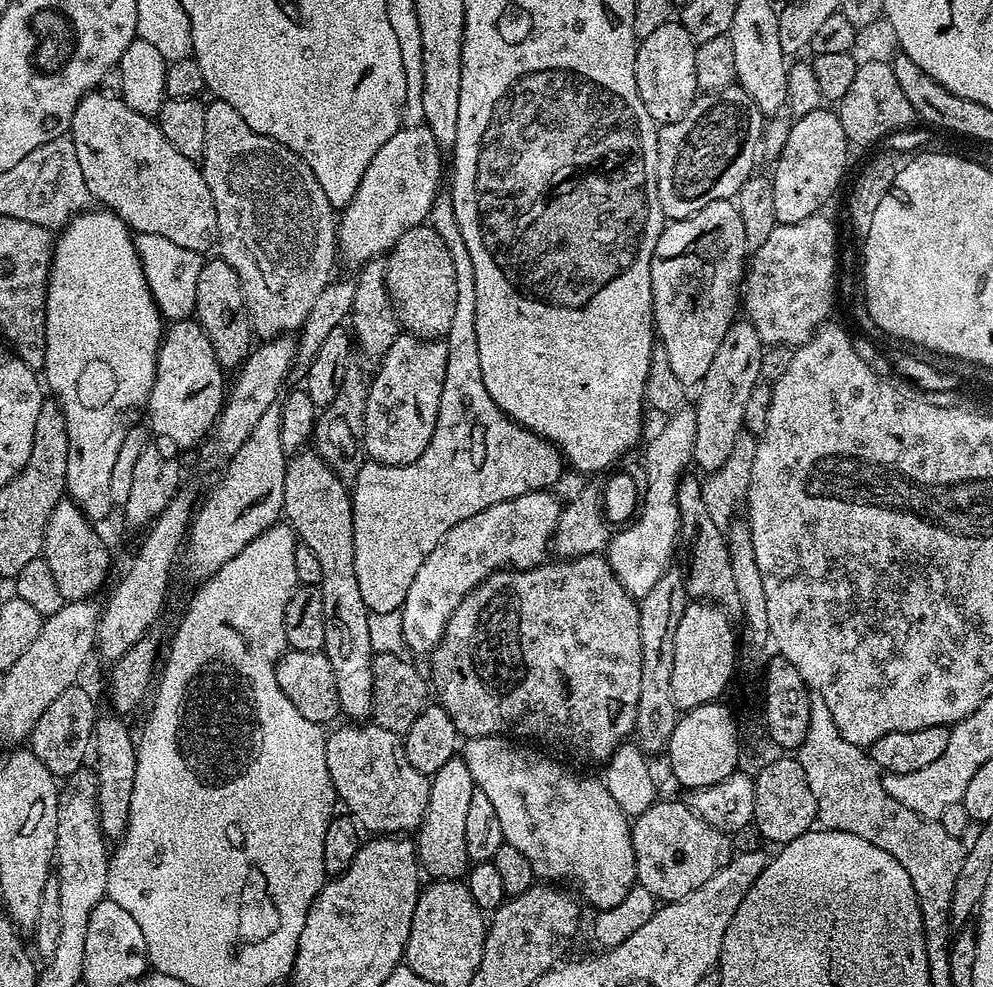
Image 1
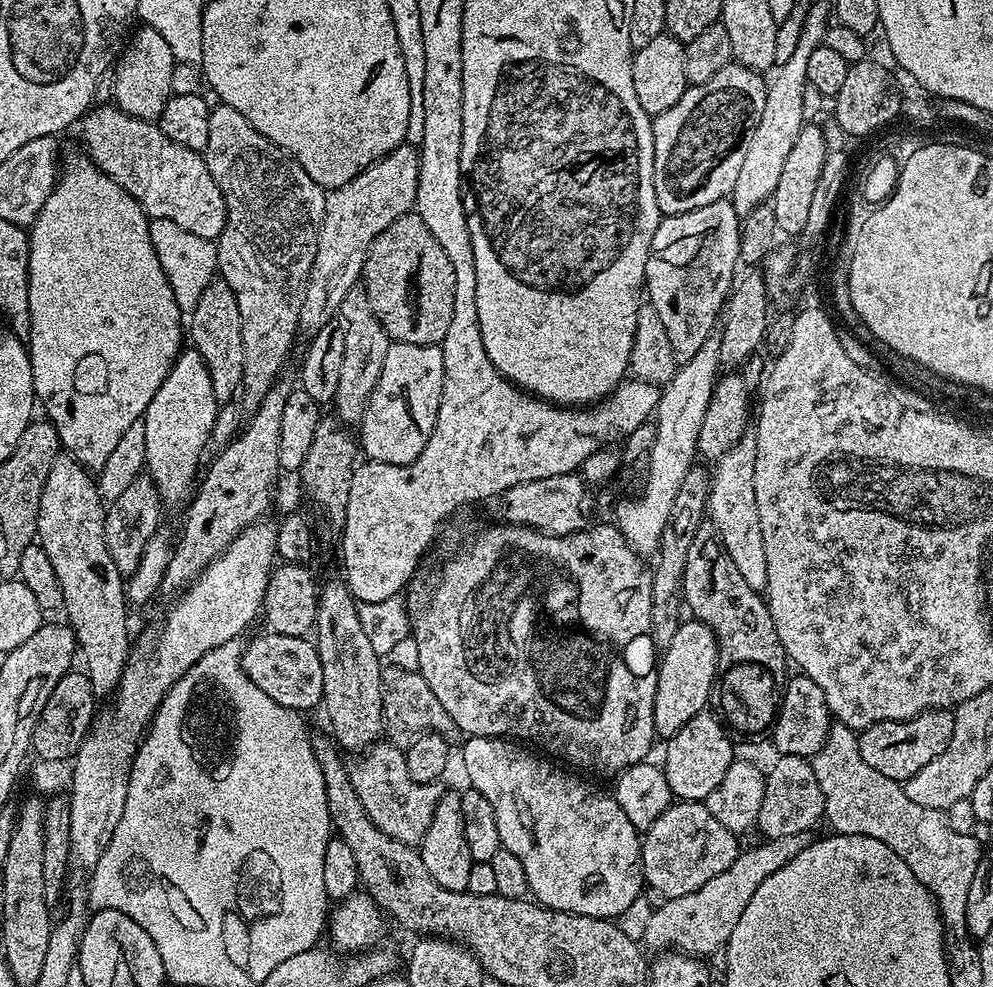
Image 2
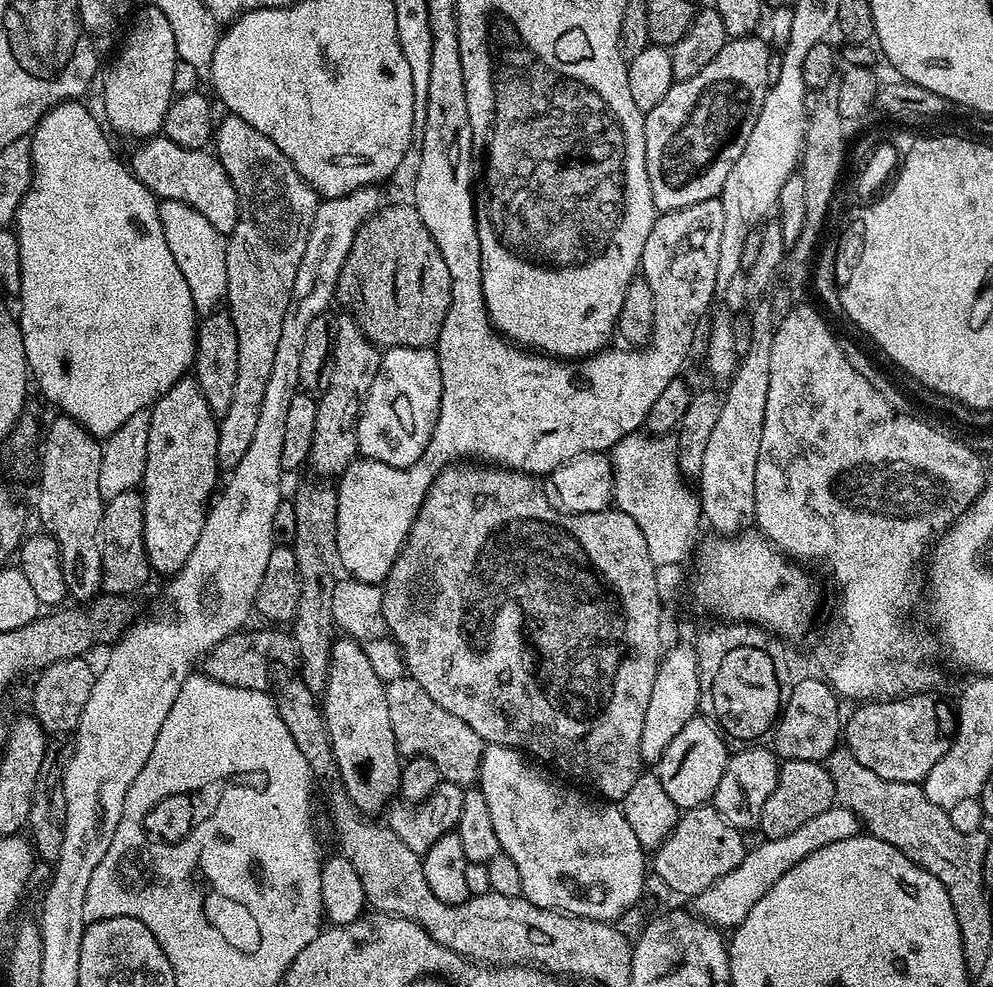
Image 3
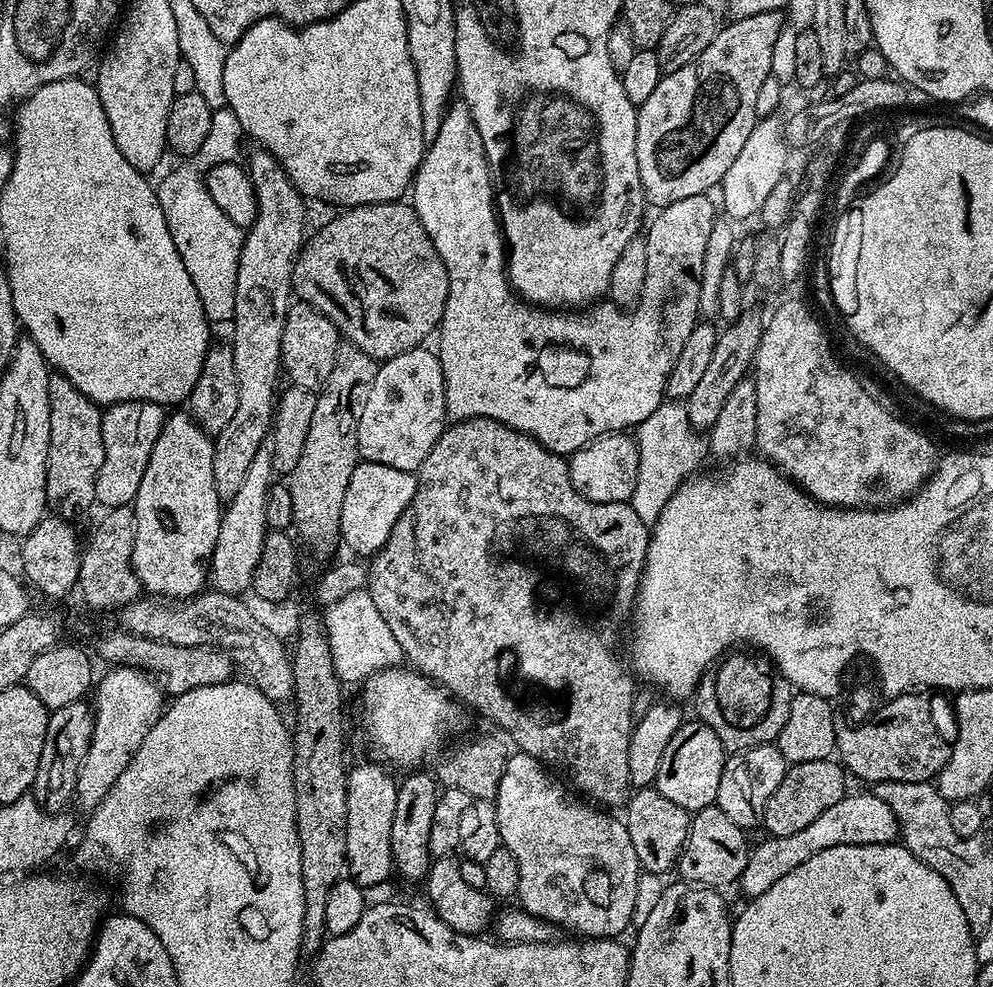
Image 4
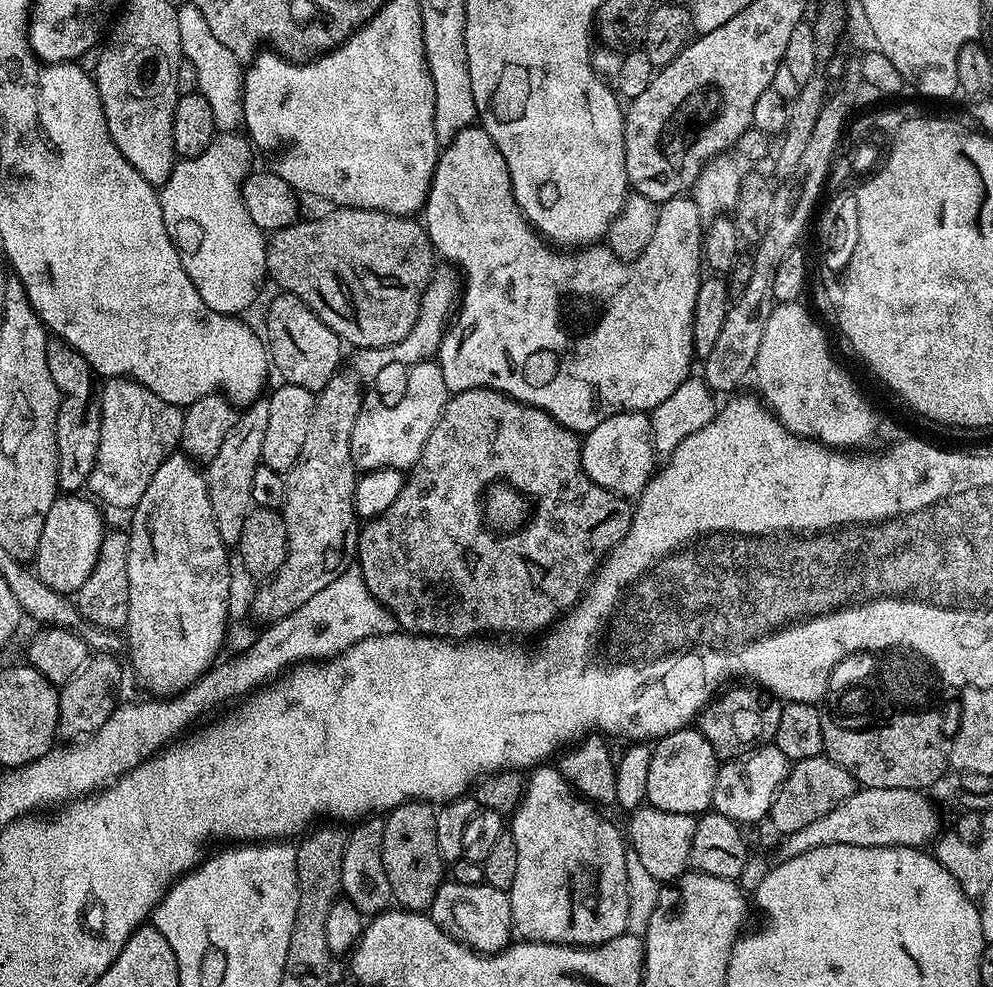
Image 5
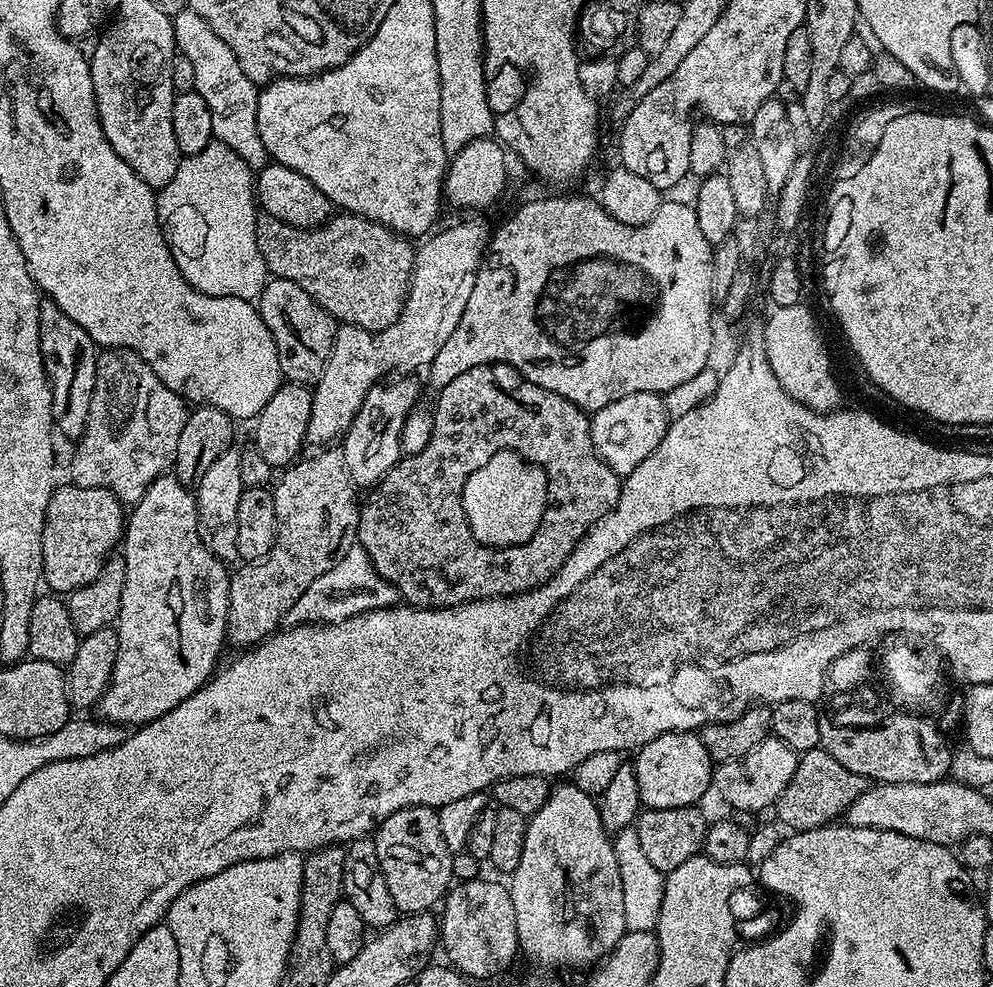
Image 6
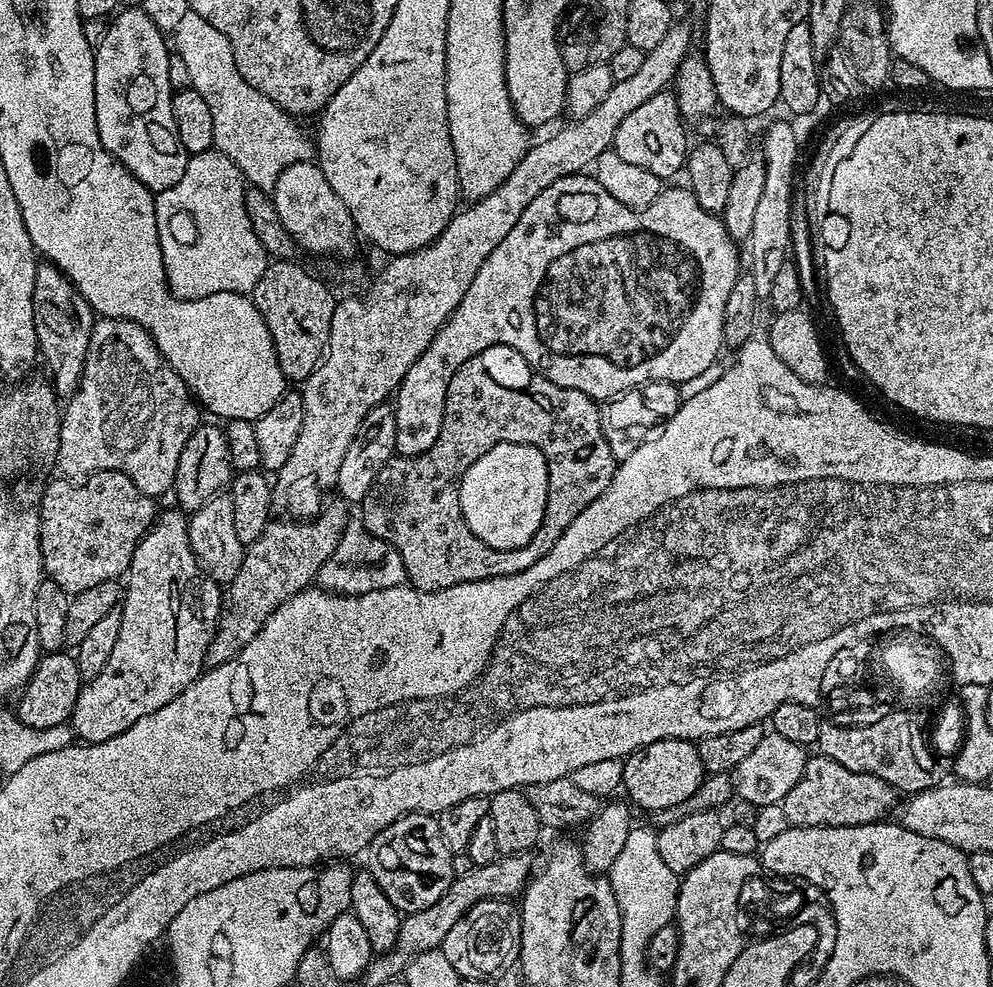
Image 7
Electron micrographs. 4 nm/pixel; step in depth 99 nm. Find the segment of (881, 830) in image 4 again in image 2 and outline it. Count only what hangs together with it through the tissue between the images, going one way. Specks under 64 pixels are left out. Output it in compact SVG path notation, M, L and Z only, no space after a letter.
M799 832L786 834L786 838L765 839L757 848L745 847L736 857L730 870L722 870L718 878L710 878L706 886L694 890L694 894L682 894L682 898L667 898L664 904L655 909L650 918L650 926L646 926L643 943L649 949L675 950L685 956L708 958L711 952L719 953L727 945L730 934L734 934L734 926L738 926L738 918L746 911L750 898L774 870L782 870L790 858L802 854L806 846L812 843L813 833Z

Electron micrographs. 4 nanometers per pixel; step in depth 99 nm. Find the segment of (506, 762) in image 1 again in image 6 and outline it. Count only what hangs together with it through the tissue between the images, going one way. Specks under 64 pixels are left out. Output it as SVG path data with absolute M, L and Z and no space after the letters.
M565 782L561 788L553 787L548 793L548 801L528 820L526 830L526 842L522 850L522 862L510 873L510 891L514 902L514 918L518 926L519 951L524 952L532 960L537 960L540 964L545 964L548 968L584 968L595 966L609 956L614 950L617 942L625 934L626 914L622 910L622 874L618 870L618 858L616 857L616 845L613 837L602 826L599 803L593 797L587 796L582 790L578 790L576 785Z

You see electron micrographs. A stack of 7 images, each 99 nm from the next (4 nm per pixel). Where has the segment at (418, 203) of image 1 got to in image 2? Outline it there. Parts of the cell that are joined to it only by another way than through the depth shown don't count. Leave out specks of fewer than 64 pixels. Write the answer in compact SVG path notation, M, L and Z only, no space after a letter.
M401 146L386 154L381 160L375 160L362 174L358 174L350 182L331 189L325 195L326 210L322 218L322 226L318 234L318 254L314 254L314 266L310 270L310 282L306 286L306 298L302 298L302 314L300 315L301 333L315 334L318 329L333 323L338 306L342 306L342 298L350 294L350 290L361 283L364 275L364 263L368 251L372 249L374 238L394 222L402 214L413 211L418 190L418 174L420 173L420 153L415 147Z

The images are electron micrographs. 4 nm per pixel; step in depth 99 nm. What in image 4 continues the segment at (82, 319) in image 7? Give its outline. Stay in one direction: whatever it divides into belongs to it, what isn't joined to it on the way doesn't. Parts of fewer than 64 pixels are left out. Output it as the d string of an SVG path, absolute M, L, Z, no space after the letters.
M52 374L48 377L50 390L50 450L46 462L46 498L48 508L62 520L75 521L75 516L80 516L91 504L97 503L96 479L98 470L102 470L104 457L104 443L102 442L102 408L82 390L74 387L65 376Z

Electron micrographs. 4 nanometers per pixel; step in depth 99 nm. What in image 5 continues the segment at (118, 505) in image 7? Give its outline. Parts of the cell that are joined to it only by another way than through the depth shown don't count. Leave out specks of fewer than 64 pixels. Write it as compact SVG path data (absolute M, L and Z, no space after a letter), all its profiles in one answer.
M84 494L57 495L56 501L50 506L50 514L46 514L42 538L38 538L38 550L34 557L34 575L50 590L75 594L82 582L86 582L86 578L90 576L94 562L98 560L98 550L102 548L102 538L106 531L104 516L95 506L97 507Z

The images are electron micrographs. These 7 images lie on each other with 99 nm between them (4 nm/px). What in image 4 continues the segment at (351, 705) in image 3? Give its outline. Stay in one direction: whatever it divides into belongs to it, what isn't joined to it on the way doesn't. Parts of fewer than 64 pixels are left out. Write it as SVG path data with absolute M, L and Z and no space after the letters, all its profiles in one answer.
M383 763L380 764L360 764L347 769L346 872L359 888L365 890L376 888L394 876L392 835L394 809L398 806L398 780L383 768Z

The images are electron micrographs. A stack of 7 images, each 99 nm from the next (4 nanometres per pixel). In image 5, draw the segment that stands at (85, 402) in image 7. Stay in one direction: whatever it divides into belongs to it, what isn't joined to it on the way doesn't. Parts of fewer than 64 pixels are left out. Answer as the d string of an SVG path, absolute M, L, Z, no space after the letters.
M108 378L103 384L104 389L98 392L98 450L86 488L97 501L105 500L112 508L131 510L142 494L146 494L154 470L158 470L164 459L177 449L182 438L184 413L177 405L158 398L158 394L137 380Z

